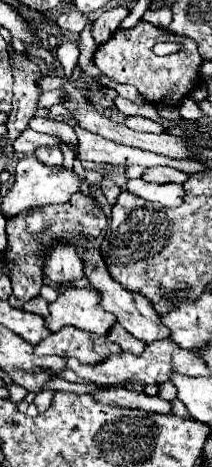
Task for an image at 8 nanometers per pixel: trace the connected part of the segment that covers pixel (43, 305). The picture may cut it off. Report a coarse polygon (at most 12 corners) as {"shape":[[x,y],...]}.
{"shape":[[41,296],[31,298],[25,312],[47,318],[47,302]]}

